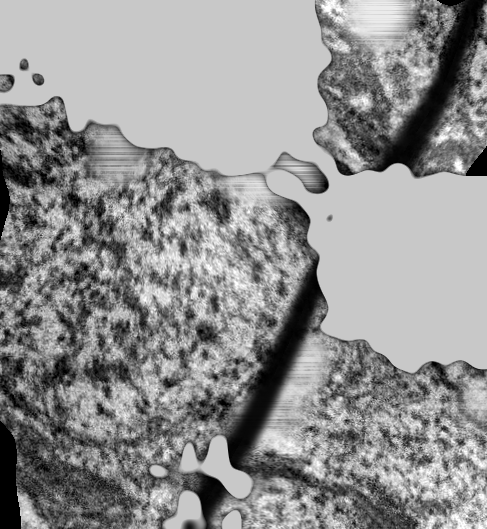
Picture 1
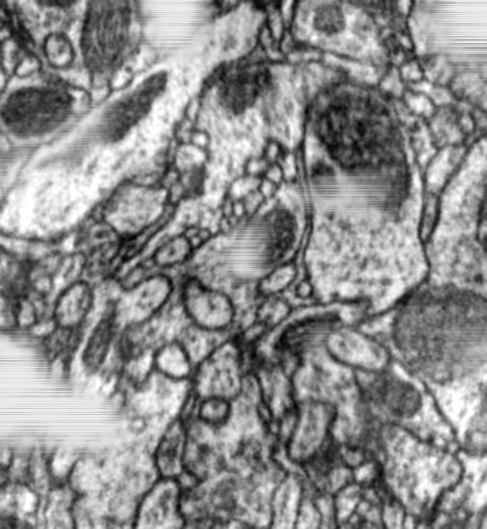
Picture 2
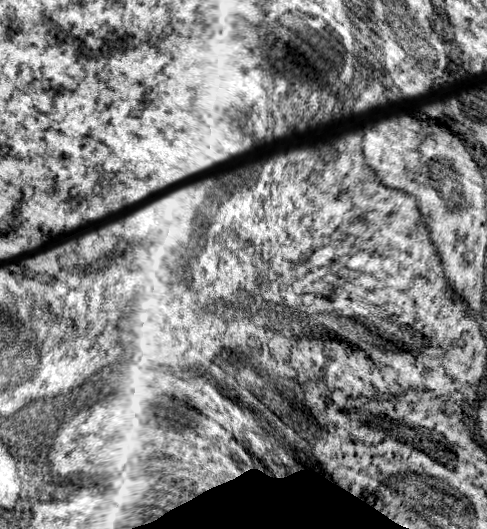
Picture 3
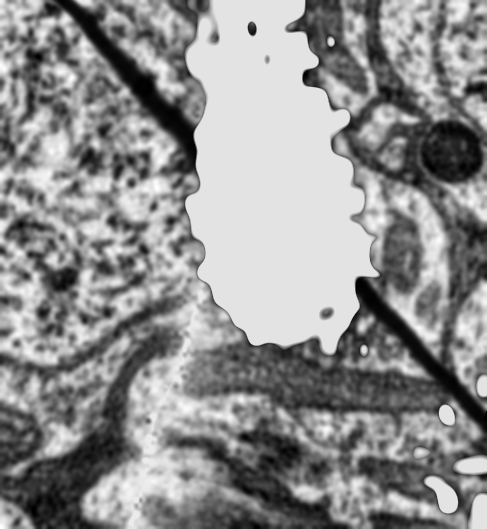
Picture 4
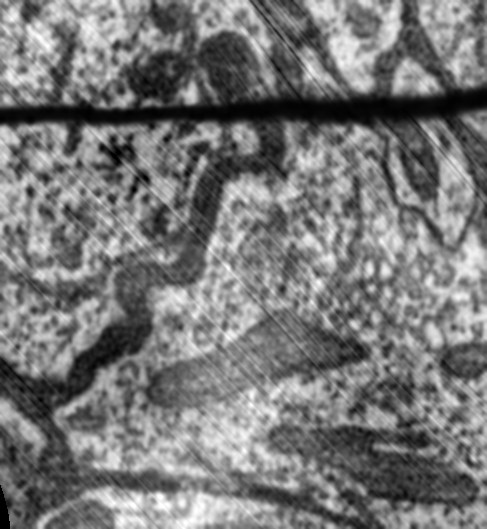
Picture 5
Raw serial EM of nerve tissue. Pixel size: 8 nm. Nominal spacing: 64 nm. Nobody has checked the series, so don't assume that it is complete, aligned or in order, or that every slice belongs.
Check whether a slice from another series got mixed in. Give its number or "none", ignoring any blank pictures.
2

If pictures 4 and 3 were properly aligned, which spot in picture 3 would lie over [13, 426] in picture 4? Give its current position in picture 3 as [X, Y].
[9, 335]

